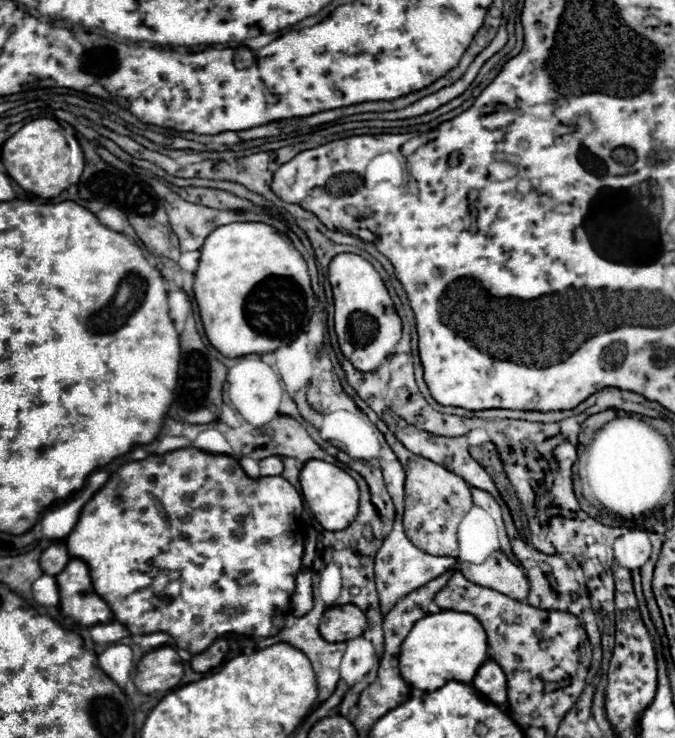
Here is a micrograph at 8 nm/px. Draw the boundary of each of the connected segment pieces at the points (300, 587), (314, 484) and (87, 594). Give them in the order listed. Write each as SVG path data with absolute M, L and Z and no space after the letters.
M302 569L296 577L296 591L292 595L292 613L302 617L312 609L312 569Z
M316 459L308 461L300 471L300 485L310 511L326 531L346 529L356 519L360 491L358 491L358 483L344 469L326 461L316 461Z
M70 559L60 575L56 575L60 587L60 609L66 617L72 617L84 627L112 621L112 609L96 595L90 581L90 569L80 559Z

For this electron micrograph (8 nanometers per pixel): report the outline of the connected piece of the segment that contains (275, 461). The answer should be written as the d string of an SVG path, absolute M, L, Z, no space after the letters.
M272 455L272 457L266 457L266 459L262 459L260 461L260 471L262 471L262 477L270 477L270 475L280 475L282 473L282 469L284 469L284 465L282 465L282 459L280 457L276 457L276 455Z

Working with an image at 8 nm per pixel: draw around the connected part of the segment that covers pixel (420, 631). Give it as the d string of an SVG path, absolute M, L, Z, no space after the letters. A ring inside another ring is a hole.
M438 611L422 617L404 639L400 647L400 675L420 691L436 691L450 679L472 683L472 677L486 659L488 645L480 621L470 613Z

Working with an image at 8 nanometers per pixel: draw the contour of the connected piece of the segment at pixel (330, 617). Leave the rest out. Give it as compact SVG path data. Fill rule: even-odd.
M340 605L326 609L320 621L320 635L330 643L350 641L354 637L360 637L366 627L368 621L356 605Z

